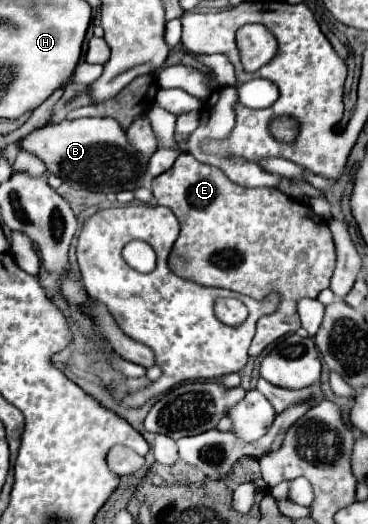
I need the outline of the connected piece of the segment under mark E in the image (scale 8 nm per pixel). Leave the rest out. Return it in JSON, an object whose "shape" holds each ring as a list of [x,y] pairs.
{"shape":[[[180,154],[170,170],[156,176],[152,182],[154,198],[160,206],[170,208],[180,220],[182,232],[172,248],[170,270],[180,278],[192,278],[202,286],[228,288],[250,298],[262,298],[270,292],[280,292],[280,306],[274,314],[264,316],[256,324],[256,336],[250,346],[250,356],[258,356],[276,338],[296,332],[300,328],[300,318],[296,312],[296,302],[300,298],[316,298],[324,288],[330,286],[330,276],[336,262],[334,242],[328,222],[312,212],[308,204],[302,204],[278,188],[244,188],[230,182],[222,170],[194,160],[192,154]]]}

